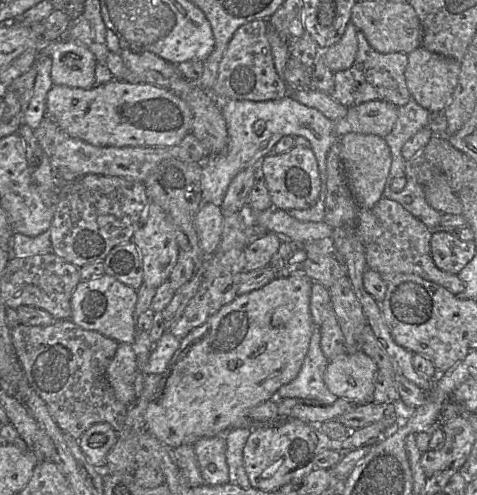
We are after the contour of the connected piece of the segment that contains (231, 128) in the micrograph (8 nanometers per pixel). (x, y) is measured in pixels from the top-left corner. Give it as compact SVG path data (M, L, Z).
M286 95L283 98L267 100L267 101L250 101L250 100L235 100L228 98L214 97L221 114L226 122L228 144L226 150L218 155L207 156L202 162L201 175L201 196L202 204L213 203L220 206L223 197L228 189L233 178L242 170L248 167L256 167L263 157L271 153L273 146L283 136L301 136L307 139L310 143L311 149L317 159L318 170L321 178L321 191L317 202L308 209L304 210L290 210L291 216L302 222L320 222L324 219L324 200L326 194L325 180L326 180L326 158L327 154L334 143L339 140L339 137L334 131L334 122L325 117L320 111L315 108L305 106L290 96Z

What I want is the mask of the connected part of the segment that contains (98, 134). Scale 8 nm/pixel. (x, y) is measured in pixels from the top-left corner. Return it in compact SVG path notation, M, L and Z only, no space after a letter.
M117 79L88 89L54 84L46 95L45 117L71 137L101 147L175 146L192 126L188 105L169 89Z

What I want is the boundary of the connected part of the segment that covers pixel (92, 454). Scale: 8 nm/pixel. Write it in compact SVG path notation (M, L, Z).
M96 423L90 426L77 441L87 462L94 467L102 466L116 441L116 431L108 423Z

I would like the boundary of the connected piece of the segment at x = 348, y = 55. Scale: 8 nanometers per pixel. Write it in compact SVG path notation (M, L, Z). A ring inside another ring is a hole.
M350 21L337 43L321 49L322 60L332 72L348 69L354 63L358 50L357 32L357 27Z

